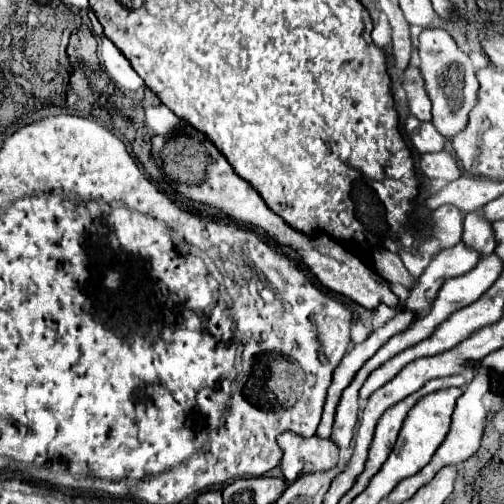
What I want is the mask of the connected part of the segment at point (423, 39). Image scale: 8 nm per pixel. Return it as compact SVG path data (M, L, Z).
M423 30L419 36L419 58L421 74L425 78L427 94L433 102L433 124L447 138L453 140L453 134L459 134L467 128L469 110L477 104L477 70L467 54L463 54L455 40L445 30Z

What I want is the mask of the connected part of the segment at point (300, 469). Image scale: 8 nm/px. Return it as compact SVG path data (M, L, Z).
M285 432L277 438L277 444L283 448L281 470L287 482L295 482L303 474L329 470L339 462L339 446L331 438L301 438Z

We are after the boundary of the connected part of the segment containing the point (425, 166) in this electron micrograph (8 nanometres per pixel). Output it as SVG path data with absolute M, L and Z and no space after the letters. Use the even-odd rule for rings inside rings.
M447 150L423 154L419 168L421 168L423 176L427 176L427 178L443 178L447 182L457 180L461 176L461 170L459 170L455 158Z

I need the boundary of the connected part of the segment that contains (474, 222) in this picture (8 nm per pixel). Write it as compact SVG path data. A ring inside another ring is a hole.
M469 212L465 216L463 228L463 242L475 248L481 256L487 256L495 250L493 224L485 222L485 218L481 218L481 212Z

